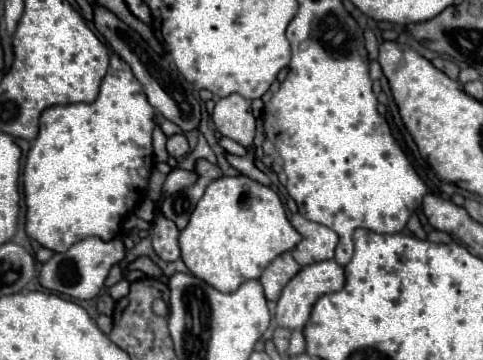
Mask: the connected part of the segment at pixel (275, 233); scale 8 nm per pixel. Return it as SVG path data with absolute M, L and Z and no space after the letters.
M223 176L213 180L203 198L199 200L197 208L191 214L189 224L179 234L179 248L185 266L191 270L193 276L205 280L209 286L217 288L219 292L235 292L243 282L259 278L261 272L283 252L289 252L301 234L291 226L281 198L267 186L247 178L247 176Z

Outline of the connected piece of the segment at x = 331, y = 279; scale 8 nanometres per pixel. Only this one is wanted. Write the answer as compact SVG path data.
M323 260L323 262L309 264L309 266L301 268L289 280L289 284L281 292L281 298L277 300L277 312L275 312L275 316L277 316L279 326L285 326L289 330L303 328L305 322L307 322L307 318L309 318L309 308L317 302L317 298L323 296L323 294L329 294L329 292L337 292L343 286L345 286L345 272L343 272L343 268L335 260Z

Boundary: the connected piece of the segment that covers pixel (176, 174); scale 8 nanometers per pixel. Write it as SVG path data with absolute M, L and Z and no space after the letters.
M171 170L171 174L167 176L165 184L163 184L163 196L171 196L187 186L191 186L195 182L195 172L187 172L187 170Z

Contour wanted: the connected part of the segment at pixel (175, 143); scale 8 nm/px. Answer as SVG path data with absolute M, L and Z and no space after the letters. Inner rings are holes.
M183 134L167 138L167 152L169 152L169 156L181 158L183 154L187 154L187 150L189 150L189 144L187 144L187 140L185 140Z

